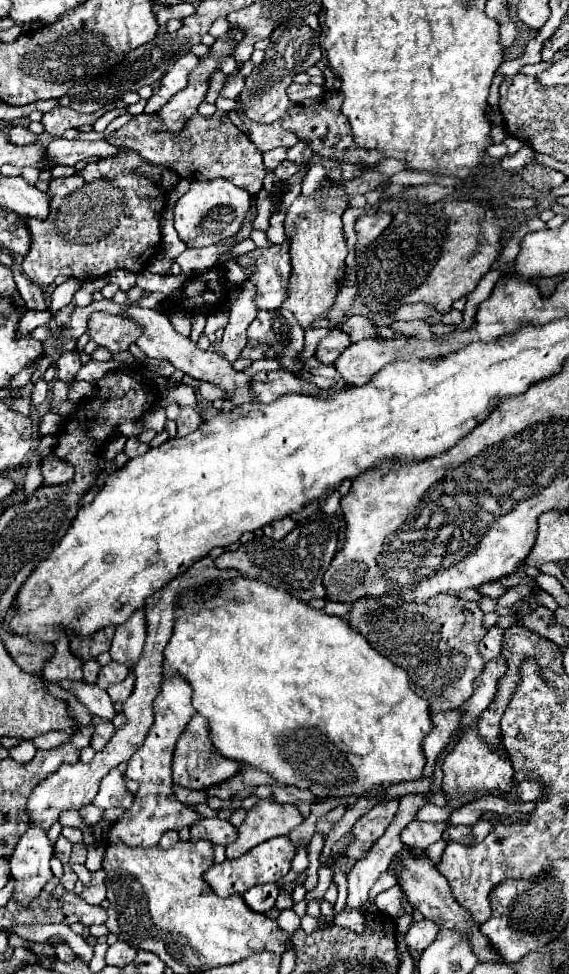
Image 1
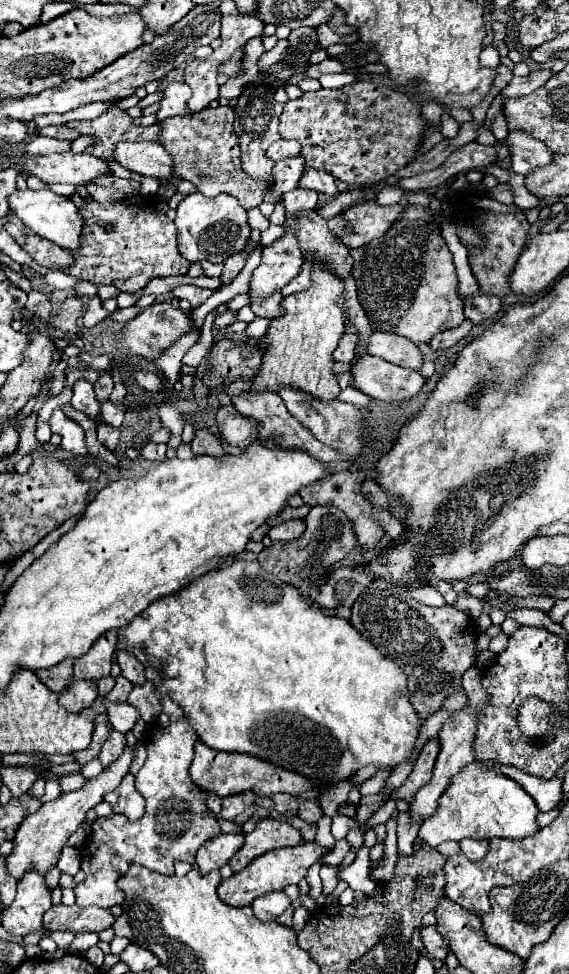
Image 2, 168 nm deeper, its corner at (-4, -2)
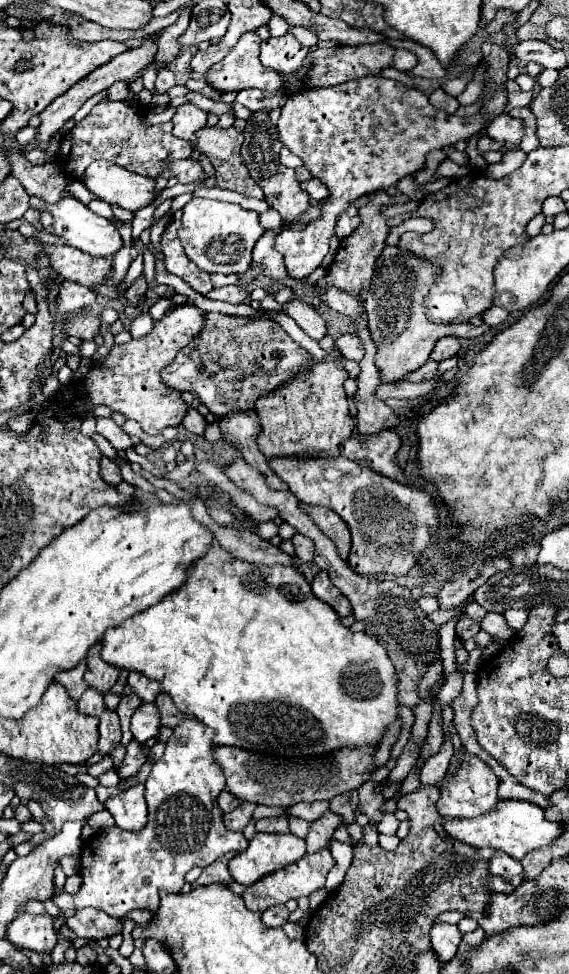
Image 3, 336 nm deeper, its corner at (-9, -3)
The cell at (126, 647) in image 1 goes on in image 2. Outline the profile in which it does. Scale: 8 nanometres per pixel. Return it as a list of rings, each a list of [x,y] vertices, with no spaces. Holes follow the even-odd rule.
[[[118,649],[116,651],[116,659],[120,663],[120,669],[122,669],[122,675],[134,683],[134,685],[140,685],[146,681],[146,675],[144,675],[144,665],[126,649]]]

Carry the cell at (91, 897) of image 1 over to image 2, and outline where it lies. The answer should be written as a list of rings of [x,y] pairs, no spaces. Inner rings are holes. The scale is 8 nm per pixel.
[[[162,697],[160,703],[162,713],[156,719],[156,731],[146,745],[148,757],[136,775],[136,789],[146,799],[146,813],[134,822],[122,814],[94,821],[94,831],[82,849],[82,869],[86,871],[86,879],[74,889],[80,907],[98,905],[108,909],[112,905],[122,905],[124,893],[116,887],[116,879],[128,871],[128,863],[174,875],[174,861],[194,863],[194,853],[202,843],[220,833],[216,817],[206,807],[206,793],[196,787],[188,775],[194,757],[192,747],[198,735],[184,717],[182,707],[166,697]]]

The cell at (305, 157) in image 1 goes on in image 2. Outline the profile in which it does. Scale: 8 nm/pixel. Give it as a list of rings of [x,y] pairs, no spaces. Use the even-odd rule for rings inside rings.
[[[306,167],[304,169],[304,175],[300,179],[300,187],[302,189],[312,189],[312,191],[318,191],[318,193],[324,193],[328,197],[334,197],[338,193],[336,189],[336,183],[334,183],[334,177],[326,171],[316,171],[312,167]]]

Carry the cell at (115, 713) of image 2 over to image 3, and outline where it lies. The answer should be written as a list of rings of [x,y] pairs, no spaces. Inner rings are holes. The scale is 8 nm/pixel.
[[[141,704],[141,708],[131,718],[133,738],[139,742],[147,742],[159,736],[159,728],[161,720],[159,720],[159,710],[155,710],[155,704]]]

